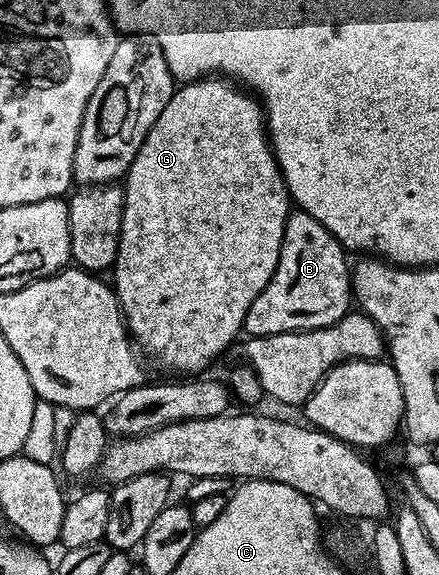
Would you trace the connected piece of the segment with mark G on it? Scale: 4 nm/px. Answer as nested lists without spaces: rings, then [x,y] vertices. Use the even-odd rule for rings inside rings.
[[[204,78],[180,83],[173,98],[169,98],[165,110],[161,110],[157,122],[153,122],[147,132],[137,158],[133,158],[131,168],[127,171],[122,190],[123,213],[113,269],[113,287],[123,311],[123,318],[127,322],[127,331],[144,353],[147,351],[149,355],[159,359],[161,367],[168,368],[171,372],[187,372],[183,374],[202,373],[199,372],[202,368],[209,367],[238,336],[241,336],[249,306],[253,306],[261,290],[265,290],[265,286],[273,278],[283,245],[285,222],[293,208],[283,181],[283,171],[279,169],[279,163],[275,160],[275,149],[271,147],[262,103],[250,91],[244,90],[238,83],[227,78]]]

